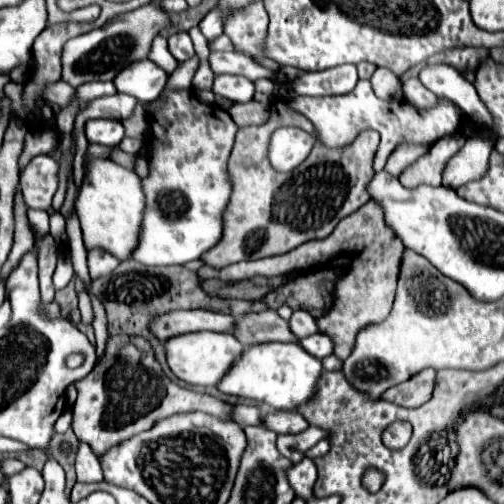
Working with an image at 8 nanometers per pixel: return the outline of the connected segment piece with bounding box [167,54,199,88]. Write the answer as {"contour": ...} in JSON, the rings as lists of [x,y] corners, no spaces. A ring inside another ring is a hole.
{"contour":[[[195,54],[175,68],[175,72],[171,74],[171,78],[167,82],[167,88],[191,88],[191,80],[193,80],[197,68],[199,68],[199,56]]]}

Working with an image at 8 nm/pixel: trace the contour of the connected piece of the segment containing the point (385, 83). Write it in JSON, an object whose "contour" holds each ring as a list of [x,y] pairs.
{"contour":[[[377,68],[375,74],[373,74],[373,78],[371,78],[371,84],[373,84],[375,94],[377,94],[381,100],[391,100],[391,98],[395,98],[395,96],[397,96],[397,98],[403,96],[399,78],[397,78],[391,70],[387,70],[387,68]]]}

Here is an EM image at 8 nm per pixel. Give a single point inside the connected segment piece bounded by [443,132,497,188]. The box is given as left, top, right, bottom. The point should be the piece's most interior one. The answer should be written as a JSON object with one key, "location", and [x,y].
{"location":[471,163]}

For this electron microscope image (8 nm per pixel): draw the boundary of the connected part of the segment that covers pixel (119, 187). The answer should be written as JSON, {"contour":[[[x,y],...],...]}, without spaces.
{"contour":[[[89,158],[85,170],[83,184],[75,198],[75,214],[81,222],[85,248],[97,246],[119,260],[129,260],[131,248],[135,248],[135,240],[139,240],[139,224],[145,208],[141,178],[133,170],[127,170],[107,158]]]}

